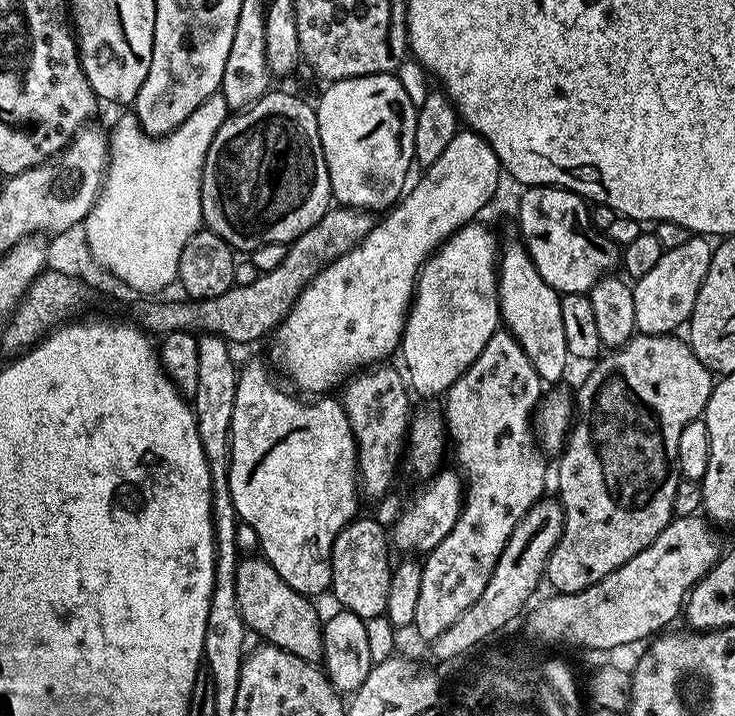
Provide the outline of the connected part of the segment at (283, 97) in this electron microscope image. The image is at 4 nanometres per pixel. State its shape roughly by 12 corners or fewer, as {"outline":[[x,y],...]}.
{"outline":[[269,90],[214,134],[203,223],[289,245],[333,203],[316,109]]}

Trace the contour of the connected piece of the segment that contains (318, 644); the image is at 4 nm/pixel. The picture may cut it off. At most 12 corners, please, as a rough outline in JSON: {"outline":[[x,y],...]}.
{"outline":[[256,554],[239,561],[241,618],[275,648],[319,661],[321,617]]}

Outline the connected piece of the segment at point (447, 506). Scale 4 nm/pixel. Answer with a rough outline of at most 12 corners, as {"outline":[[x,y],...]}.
{"outline":[[455,471],[413,494],[391,525],[400,554],[433,552],[454,530],[466,488]]}

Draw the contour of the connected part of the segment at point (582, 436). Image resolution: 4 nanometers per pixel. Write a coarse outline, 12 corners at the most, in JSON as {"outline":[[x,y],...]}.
{"outline":[[633,334],[574,396],[554,480],[557,593],[674,519],[678,438],[714,387]]}

